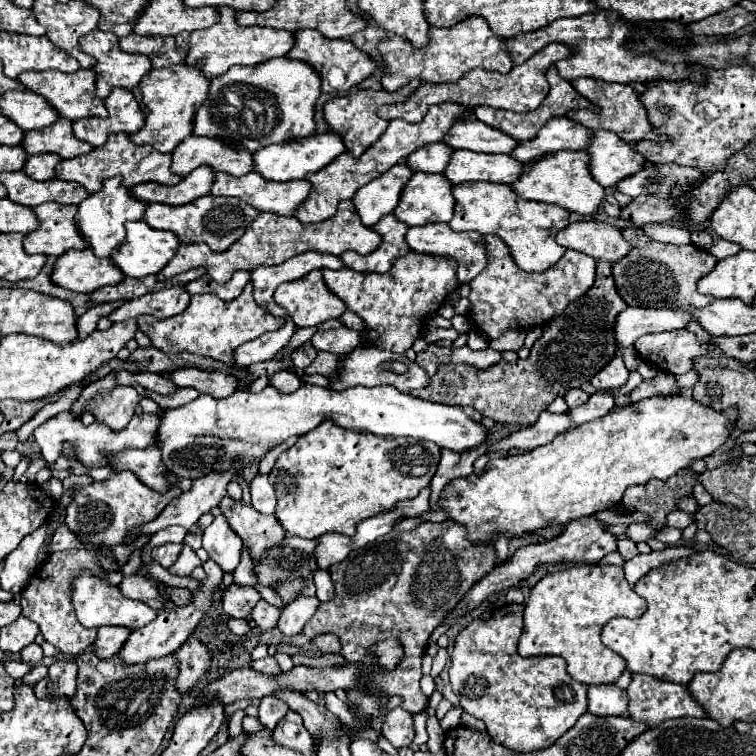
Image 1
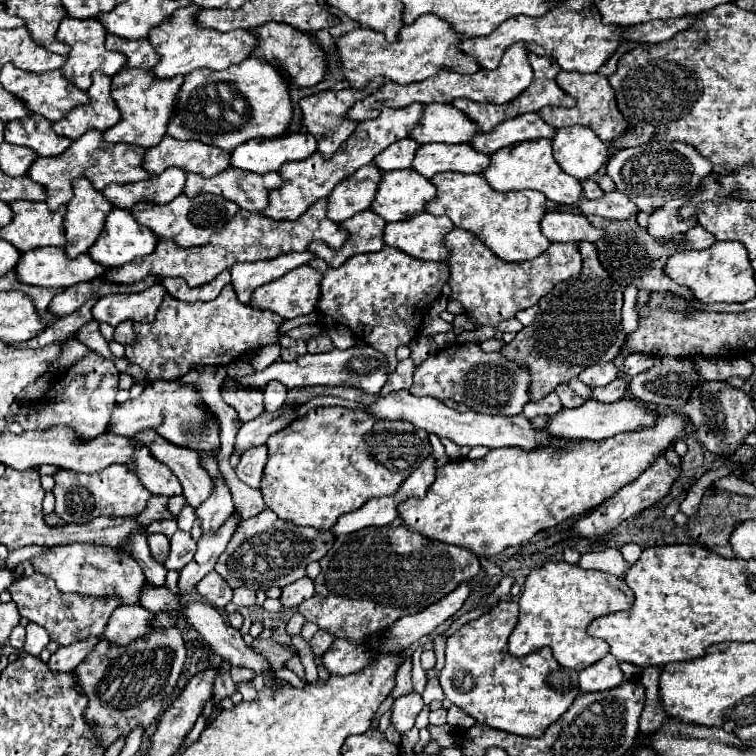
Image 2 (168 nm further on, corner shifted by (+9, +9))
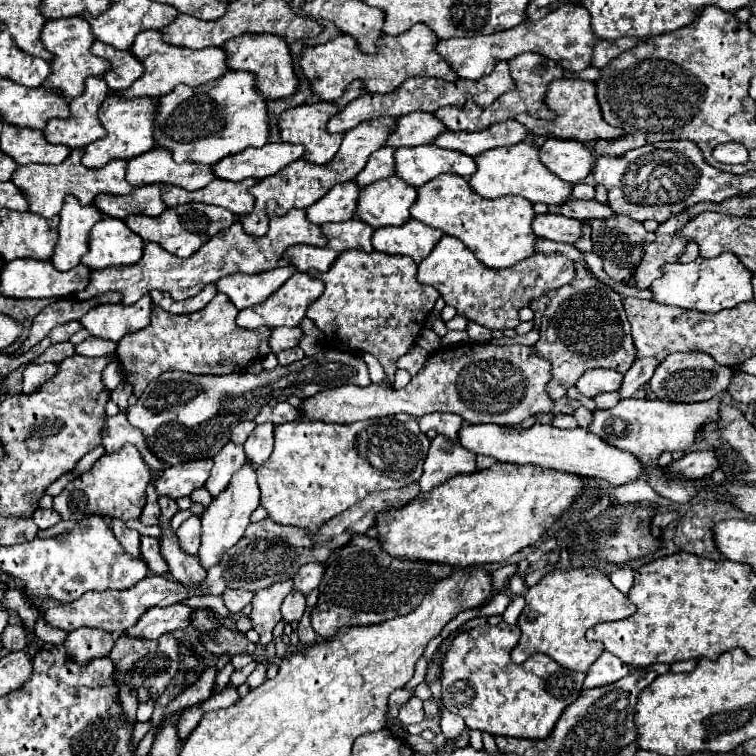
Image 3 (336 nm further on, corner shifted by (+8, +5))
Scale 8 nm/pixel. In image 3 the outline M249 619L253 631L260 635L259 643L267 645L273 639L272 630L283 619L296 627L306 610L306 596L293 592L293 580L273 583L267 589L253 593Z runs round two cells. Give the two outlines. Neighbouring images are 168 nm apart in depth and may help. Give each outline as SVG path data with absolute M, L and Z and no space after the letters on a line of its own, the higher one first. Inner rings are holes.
M293 580L273 583L267 589L256 591L252 598L252 613L249 619L253 625L253 631L260 635L259 643L267 645L273 639L272 630L282 619L281 603L287 595L293 592Z
M290 592L281 603L281 616L284 621L296 627L305 615L306 596L302 593Z

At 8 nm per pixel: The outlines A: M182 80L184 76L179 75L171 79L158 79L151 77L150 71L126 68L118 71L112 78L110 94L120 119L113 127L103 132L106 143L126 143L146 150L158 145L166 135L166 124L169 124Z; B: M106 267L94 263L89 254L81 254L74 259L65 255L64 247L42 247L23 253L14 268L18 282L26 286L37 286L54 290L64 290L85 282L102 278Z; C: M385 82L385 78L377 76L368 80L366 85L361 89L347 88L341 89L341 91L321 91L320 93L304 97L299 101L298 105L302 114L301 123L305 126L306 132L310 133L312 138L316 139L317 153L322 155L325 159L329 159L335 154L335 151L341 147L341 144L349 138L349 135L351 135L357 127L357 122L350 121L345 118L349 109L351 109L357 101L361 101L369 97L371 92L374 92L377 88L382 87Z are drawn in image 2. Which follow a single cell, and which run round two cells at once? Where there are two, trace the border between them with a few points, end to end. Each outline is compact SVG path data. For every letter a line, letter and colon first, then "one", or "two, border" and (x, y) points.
A: one
B: one
C: one

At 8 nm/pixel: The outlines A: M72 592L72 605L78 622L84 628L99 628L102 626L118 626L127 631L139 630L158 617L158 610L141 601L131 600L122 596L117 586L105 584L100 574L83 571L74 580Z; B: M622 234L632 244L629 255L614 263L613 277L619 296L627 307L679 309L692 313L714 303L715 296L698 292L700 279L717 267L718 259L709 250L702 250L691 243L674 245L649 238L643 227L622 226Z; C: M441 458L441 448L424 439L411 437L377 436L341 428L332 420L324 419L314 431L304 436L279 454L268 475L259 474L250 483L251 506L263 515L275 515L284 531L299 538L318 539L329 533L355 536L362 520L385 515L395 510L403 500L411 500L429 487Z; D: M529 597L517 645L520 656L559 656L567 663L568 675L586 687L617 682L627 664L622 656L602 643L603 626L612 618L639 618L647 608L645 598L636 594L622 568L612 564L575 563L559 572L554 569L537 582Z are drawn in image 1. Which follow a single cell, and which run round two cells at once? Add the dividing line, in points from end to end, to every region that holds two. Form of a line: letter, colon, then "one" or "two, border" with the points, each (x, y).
A: one
B: one
C: two, border (268, 475), (267, 479), (274, 489), (276, 496), (275, 514)
D: one

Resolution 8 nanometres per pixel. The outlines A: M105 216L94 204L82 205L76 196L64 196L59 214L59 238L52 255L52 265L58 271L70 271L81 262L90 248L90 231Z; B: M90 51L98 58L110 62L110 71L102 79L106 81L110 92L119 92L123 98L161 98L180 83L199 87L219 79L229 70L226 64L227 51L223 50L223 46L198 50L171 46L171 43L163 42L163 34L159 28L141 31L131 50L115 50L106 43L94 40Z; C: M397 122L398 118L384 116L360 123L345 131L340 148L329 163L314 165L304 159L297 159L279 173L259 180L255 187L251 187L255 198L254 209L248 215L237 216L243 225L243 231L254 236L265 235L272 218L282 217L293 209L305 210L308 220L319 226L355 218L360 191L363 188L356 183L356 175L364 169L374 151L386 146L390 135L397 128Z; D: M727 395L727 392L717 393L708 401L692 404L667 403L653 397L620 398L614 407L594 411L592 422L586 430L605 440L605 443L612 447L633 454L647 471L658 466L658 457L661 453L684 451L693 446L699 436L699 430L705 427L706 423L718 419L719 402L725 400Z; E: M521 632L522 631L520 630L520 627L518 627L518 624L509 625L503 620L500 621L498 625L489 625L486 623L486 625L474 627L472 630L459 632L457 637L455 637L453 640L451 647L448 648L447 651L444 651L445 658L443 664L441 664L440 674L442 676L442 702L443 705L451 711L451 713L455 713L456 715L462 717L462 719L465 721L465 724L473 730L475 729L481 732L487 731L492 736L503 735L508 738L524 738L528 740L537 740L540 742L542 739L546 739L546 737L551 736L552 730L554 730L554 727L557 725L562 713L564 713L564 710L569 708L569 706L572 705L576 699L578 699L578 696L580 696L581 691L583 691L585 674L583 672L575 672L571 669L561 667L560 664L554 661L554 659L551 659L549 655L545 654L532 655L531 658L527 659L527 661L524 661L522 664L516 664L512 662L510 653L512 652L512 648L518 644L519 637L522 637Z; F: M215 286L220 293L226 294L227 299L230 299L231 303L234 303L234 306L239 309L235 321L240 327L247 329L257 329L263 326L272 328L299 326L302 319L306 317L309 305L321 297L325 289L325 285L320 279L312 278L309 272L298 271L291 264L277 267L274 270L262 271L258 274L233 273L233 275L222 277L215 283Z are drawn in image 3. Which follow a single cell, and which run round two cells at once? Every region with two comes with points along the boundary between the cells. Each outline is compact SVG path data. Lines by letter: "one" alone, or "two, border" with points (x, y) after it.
A: one
B: two, border (131, 50), (130, 52), (142, 66), (142, 73), (129, 86), (119, 92)
C: two, border (354, 180), (338, 182), (324, 196), (304, 209)
D: one
E: one
F: two, border (296, 269), (267, 298), (239, 310)

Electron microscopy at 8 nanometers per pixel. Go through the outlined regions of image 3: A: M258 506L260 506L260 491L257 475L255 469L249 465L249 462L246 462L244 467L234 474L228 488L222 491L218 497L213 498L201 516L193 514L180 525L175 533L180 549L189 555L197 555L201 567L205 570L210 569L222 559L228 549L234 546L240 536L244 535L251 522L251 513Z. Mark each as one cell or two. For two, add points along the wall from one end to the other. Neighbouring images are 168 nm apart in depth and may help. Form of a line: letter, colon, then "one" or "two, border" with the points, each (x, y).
A: two, border (201, 516), (200, 541), (196, 551), (197, 554)

